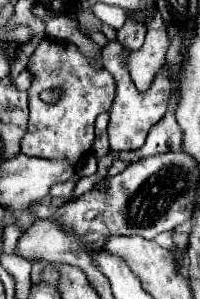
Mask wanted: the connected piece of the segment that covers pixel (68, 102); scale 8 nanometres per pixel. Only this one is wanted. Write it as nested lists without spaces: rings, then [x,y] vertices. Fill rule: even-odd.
[[[42,40],[30,56],[28,70],[32,72],[30,98],[30,120],[28,132],[22,138],[22,152],[34,158],[66,160],[76,166],[92,148],[94,122],[100,112],[110,110],[114,100],[114,80],[106,70],[96,70],[88,58],[74,44],[60,44]],[[42,90],[60,90],[56,104],[40,100]]]

